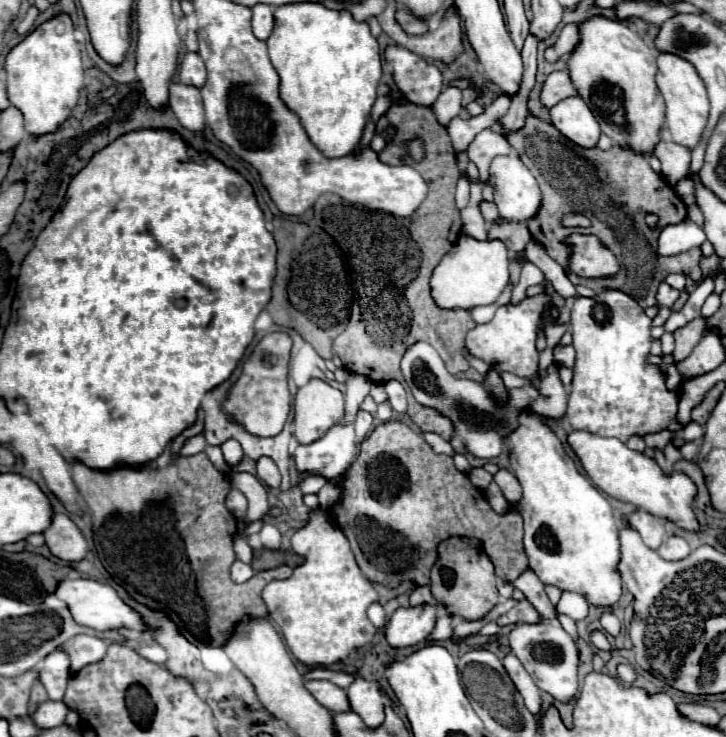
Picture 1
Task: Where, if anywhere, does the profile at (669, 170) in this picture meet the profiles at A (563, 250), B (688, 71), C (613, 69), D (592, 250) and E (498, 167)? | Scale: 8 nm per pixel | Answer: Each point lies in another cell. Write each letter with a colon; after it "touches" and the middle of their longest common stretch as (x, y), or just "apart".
A: touches (665, 180)
B: touches (678, 143)
C: touches (657, 144)
D: apart
E: apart

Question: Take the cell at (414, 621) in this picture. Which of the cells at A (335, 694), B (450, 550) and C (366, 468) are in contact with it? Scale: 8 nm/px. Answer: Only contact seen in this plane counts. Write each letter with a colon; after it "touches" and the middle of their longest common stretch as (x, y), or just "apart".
A: apart
B: touches (441, 604)
C: apart

